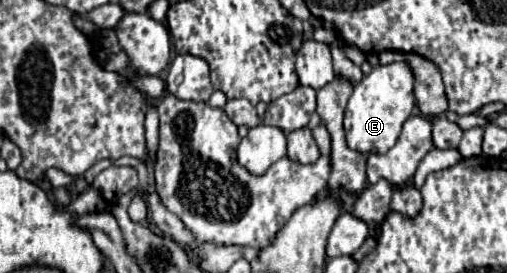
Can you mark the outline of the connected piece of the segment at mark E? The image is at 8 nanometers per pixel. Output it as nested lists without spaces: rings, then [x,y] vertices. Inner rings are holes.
[[[407,63],[373,67],[373,71],[367,77],[363,77],[361,83],[355,85],[345,109],[345,137],[349,149],[359,151],[363,155],[389,151],[395,145],[401,127],[409,119],[413,107],[413,73],[407,67]]]

